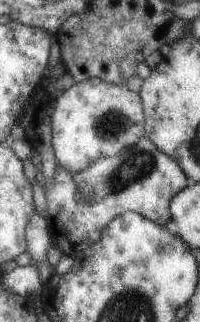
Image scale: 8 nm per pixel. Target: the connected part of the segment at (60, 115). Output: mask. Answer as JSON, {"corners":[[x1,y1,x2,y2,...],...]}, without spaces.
{"corners":[[100,78,76,82,58,93,52,108,51,142,57,165,72,173,83,170,99,157,118,155,144,138,145,121,140,94,124,84,113,84]]}

